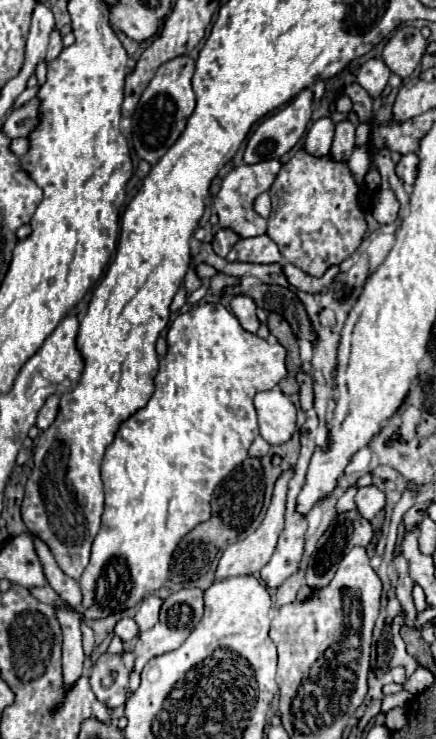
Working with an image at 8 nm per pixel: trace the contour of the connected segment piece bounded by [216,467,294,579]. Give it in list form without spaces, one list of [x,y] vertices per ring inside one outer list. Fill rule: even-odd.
[[[294,467],[286,469],[278,481],[276,481],[276,487],[274,487],[274,495],[272,495],[272,503],[266,511],[266,517],[262,521],[262,525],[252,533],[248,535],[246,539],[242,541],[236,541],[232,545],[228,545],[220,557],[220,569],[216,569],[216,575],[220,579],[224,577],[234,577],[234,575],[256,575],[266,563],[268,559],[272,557],[272,551],[276,549],[276,541],[280,537],[280,531],[284,529],[284,505],[286,505],[286,493],[288,493],[288,479],[292,479],[292,471]]]

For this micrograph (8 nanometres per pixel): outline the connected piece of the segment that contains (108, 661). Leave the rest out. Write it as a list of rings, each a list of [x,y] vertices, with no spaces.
[[[104,653],[92,665],[90,673],[90,687],[98,701],[106,703],[110,709],[122,707],[128,699],[128,675],[130,671],[122,663],[120,655]]]

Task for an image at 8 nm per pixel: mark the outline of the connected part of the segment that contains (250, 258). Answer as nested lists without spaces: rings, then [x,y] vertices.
[[[258,235],[250,239],[240,239],[226,257],[228,261],[246,261],[246,263],[280,263],[284,261],[276,243],[268,235]]]

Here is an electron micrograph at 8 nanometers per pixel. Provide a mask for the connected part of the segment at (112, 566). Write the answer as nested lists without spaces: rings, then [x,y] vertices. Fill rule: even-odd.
[[[204,303],[204,305],[196,305],[194,309],[190,309],[188,313],[178,315],[166,335],[168,341],[168,351],[166,355],[160,359],[160,369],[154,377],[154,393],[150,397],[150,401],[138,409],[134,415],[130,415],[124,423],[120,423],[118,433],[114,437],[114,441],[106,447],[104,453],[104,461],[102,461],[102,481],[104,481],[104,493],[106,493],[106,507],[104,507],[104,515],[102,515],[102,527],[98,537],[92,543],[92,557],[88,567],[84,569],[82,577],[80,577],[80,587],[82,587],[82,615],[86,619],[100,619],[106,617],[110,613],[120,613],[128,607],[134,607],[140,599],[144,599],[144,595],[148,595],[150,591],[158,591],[166,579],[168,579],[168,569],[170,569],[170,559],[172,553],[178,545],[178,541],[190,533],[198,523],[208,521],[210,519],[210,499],[212,493],[216,489],[216,485],[236,467],[240,465],[246,457],[248,457],[248,447],[252,445],[252,441],[258,435],[258,423],[256,423],[256,409],[252,405],[252,399],[258,391],[268,391],[272,387],[276,387],[280,383],[280,379],[286,377],[286,365],[284,365],[284,357],[286,357],[286,349],[280,343],[268,343],[266,339],[260,339],[258,335],[252,335],[248,331],[244,331],[236,319],[236,315],[232,315],[224,305],[220,303]]]

